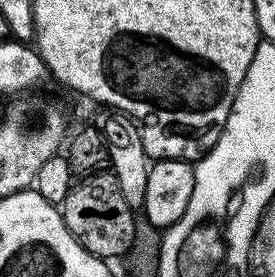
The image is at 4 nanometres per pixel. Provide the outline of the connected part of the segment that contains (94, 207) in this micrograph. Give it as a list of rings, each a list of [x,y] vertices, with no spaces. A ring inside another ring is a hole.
[[[111,172],[79,178],[61,203],[61,213],[69,232],[73,232],[77,241],[93,256],[104,260],[122,259],[131,249],[137,214],[126,202],[121,185]]]

